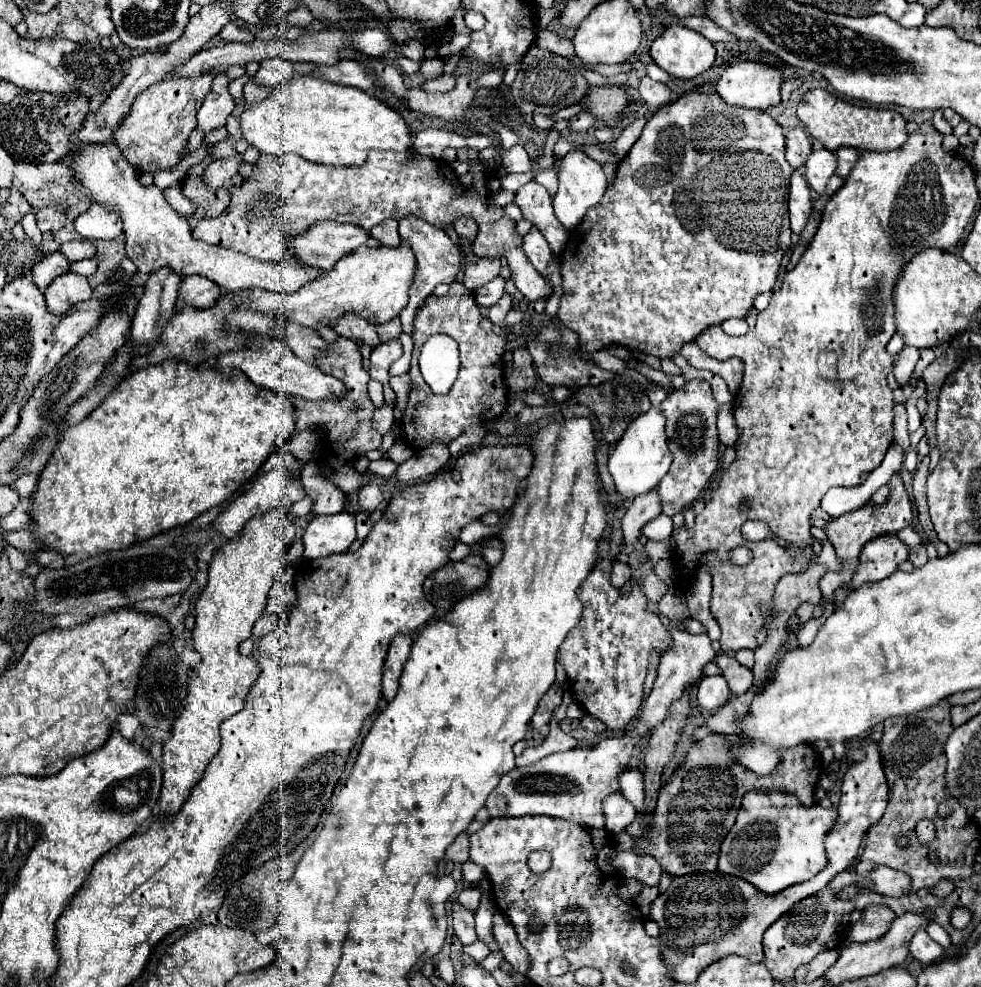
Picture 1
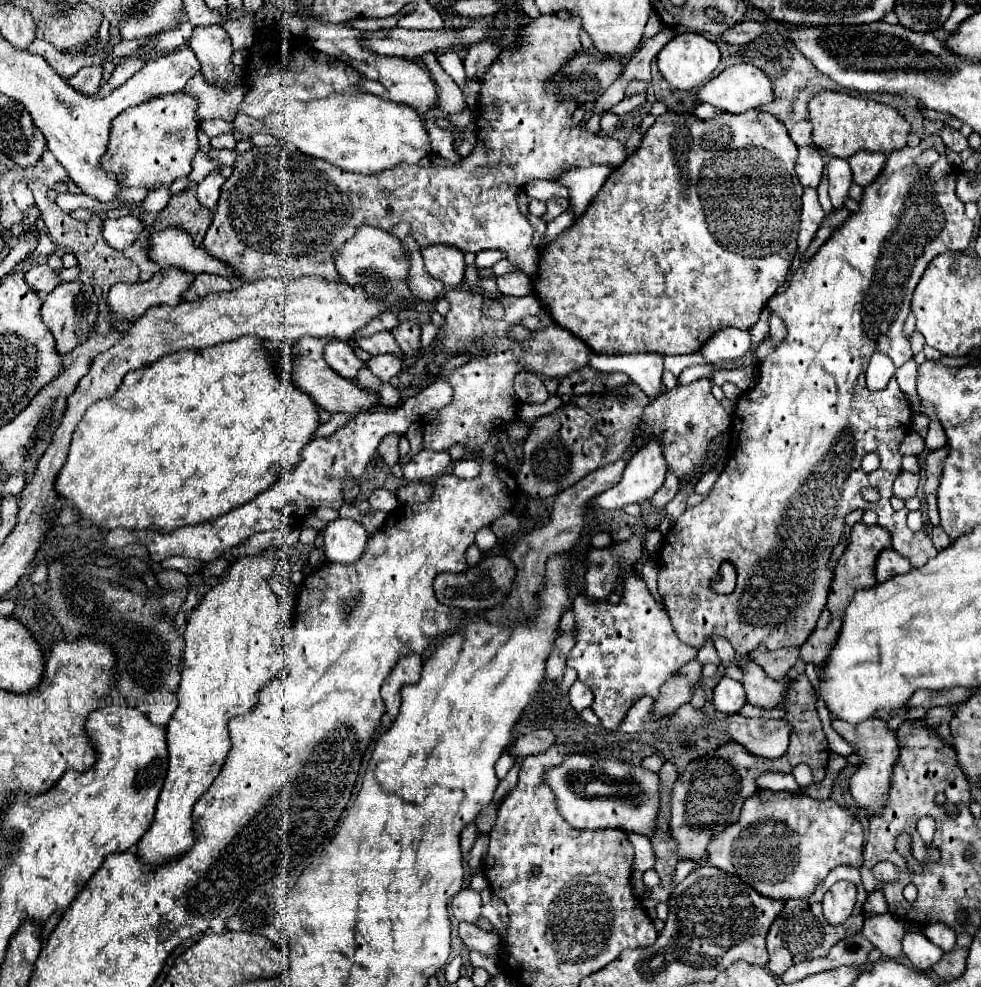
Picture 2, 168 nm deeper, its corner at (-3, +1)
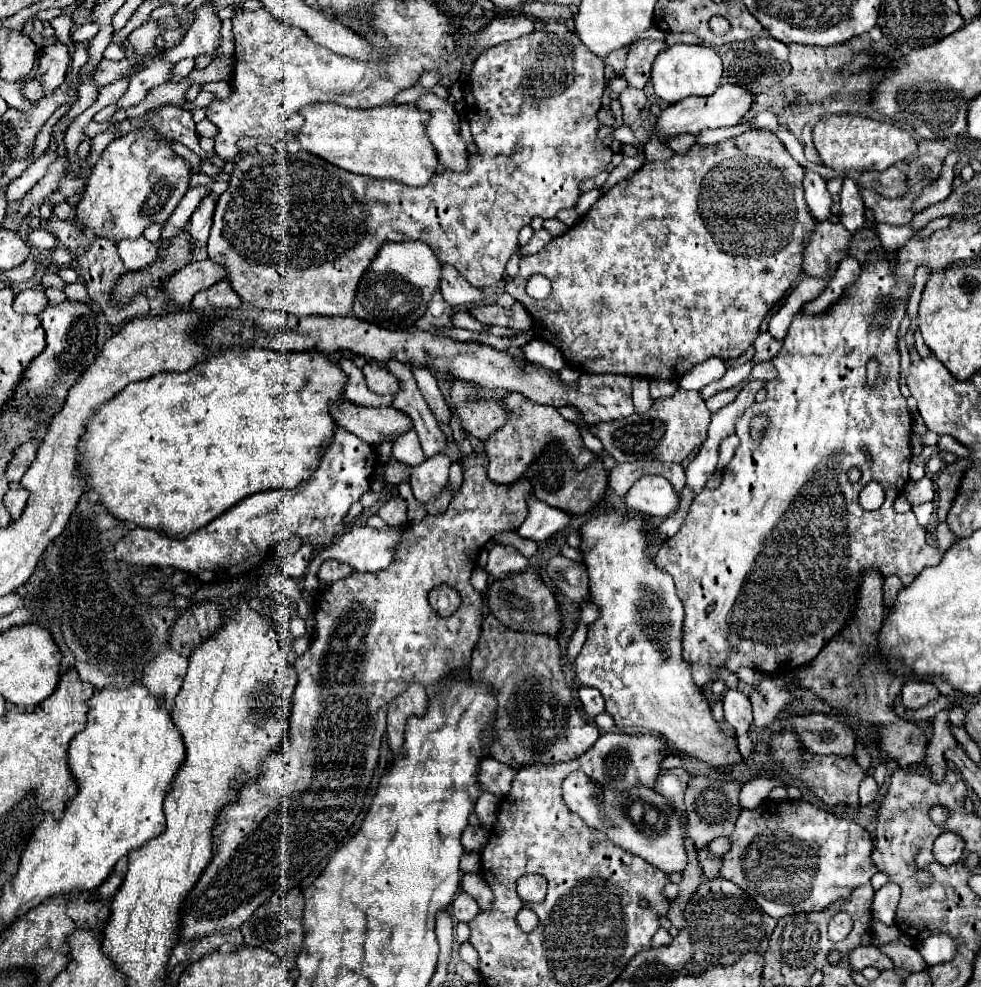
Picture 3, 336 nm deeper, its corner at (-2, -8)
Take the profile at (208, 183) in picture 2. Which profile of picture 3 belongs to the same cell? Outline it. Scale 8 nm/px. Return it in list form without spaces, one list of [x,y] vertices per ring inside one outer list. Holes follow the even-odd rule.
[[[209,195],[199,203],[199,207],[195,209],[195,213],[189,219],[189,233],[197,247],[207,243],[209,229],[213,225],[213,207],[215,207],[215,199]]]

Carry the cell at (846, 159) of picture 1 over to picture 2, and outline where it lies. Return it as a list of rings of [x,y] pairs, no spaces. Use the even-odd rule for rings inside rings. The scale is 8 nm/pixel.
[[[858,152],[858,154],[850,156],[848,162],[850,162],[850,168],[854,172],[854,182],[860,186],[868,186],[884,170],[886,154],[882,154],[882,152]]]

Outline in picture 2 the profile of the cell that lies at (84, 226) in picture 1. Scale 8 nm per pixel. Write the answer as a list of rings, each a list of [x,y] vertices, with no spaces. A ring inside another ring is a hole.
[[[126,216],[118,220],[104,220],[104,238],[116,250],[132,246],[136,238],[142,234],[142,230],[144,228],[140,226],[140,218]]]

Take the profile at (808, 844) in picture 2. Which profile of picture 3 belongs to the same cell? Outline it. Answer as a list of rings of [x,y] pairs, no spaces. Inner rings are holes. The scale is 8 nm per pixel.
[[[767,799],[757,809],[743,809],[737,819],[735,831],[729,835],[729,841],[731,849],[721,859],[719,875],[739,885],[773,919],[789,913],[821,911],[839,899],[847,899],[847,895],[855,887],[869,883],[871,877],[877,873],[877,867],[871,861],[873,841],[869,833],[855,821],[839,819],[807,801],[777,803]]]

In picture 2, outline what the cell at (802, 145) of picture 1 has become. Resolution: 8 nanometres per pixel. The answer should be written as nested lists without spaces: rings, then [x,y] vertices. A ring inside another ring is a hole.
[[[804,146],[798,150],[800,150],[800,156],[796,160],[796,174],[802,182],[802,186],[804,188],[818,188],[818,184],[822,180],[824,160],[820,158],[818,150],[814,150],[812,146]]]

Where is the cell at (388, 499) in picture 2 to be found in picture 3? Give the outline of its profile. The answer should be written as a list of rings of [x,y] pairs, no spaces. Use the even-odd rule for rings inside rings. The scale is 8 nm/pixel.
[[[391,499],[379,509],[379,517],[385,523],[389,523],[391,527],[403,525],[403,523],[407,523],[407,503],[403,499]]]

